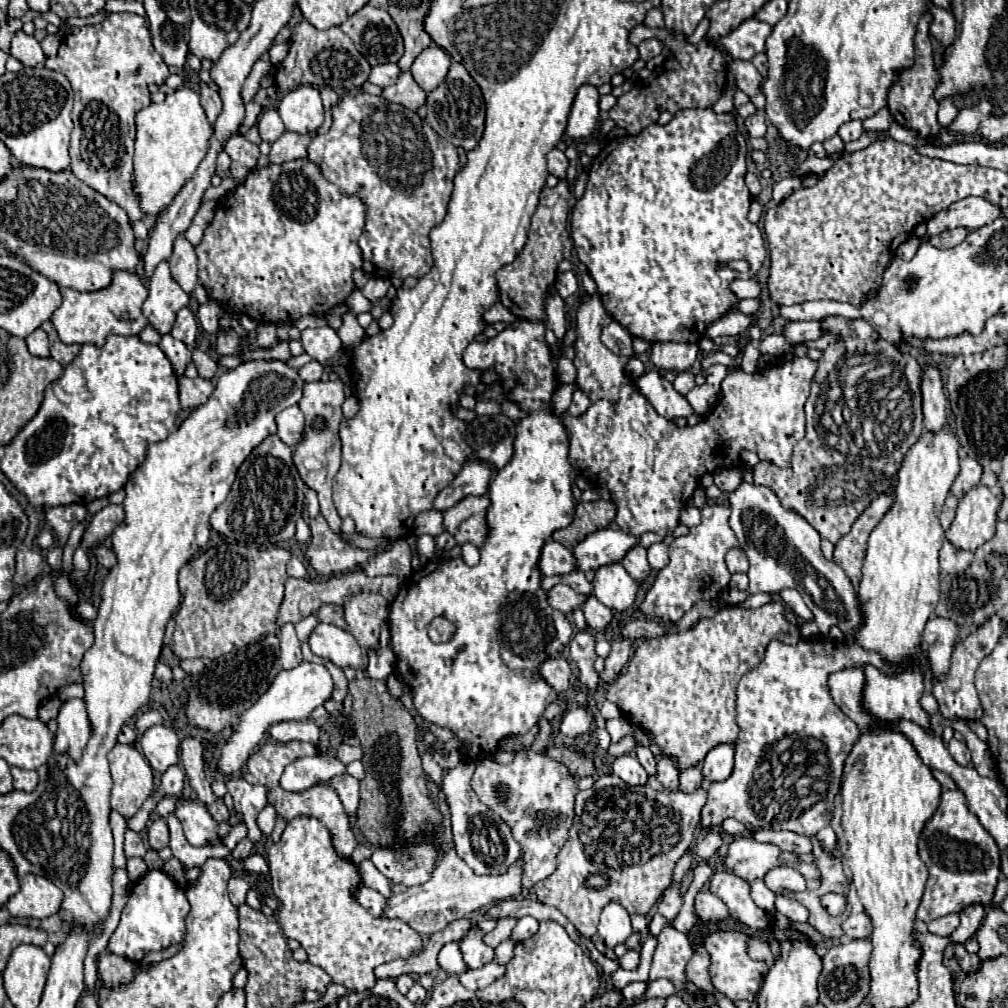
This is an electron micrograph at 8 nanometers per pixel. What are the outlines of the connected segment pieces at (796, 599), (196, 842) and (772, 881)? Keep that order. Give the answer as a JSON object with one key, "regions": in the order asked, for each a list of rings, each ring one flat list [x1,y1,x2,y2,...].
{"regions":[[[782,590,780,596,782,596,782,600,786,602,786,606,790,606,792,612,794,612,800,620,804,620,804,622,812,622,812,620,814,620,814,614,810,612,810,608,806,608,806,604,804,604,804,600,802,600,800,594,796,594,794,590]],[[182,802,176,808,176,814,184,826,184,834,192,846,208,846,218,836,218,822,210,816,210,812,194,802]],[[778,866,778,868,772,868,770,872,766,872,764,884,776,894,780,894,780,892,804,892,806,890,804,876,798,870,788,868,788,866]]]}

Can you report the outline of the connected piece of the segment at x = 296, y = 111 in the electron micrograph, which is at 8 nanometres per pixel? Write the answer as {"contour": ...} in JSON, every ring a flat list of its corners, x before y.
{"contour":[[306,84,286,92,278,104,278,114,290,132,314,132,324,122,324,108,318,88]]}

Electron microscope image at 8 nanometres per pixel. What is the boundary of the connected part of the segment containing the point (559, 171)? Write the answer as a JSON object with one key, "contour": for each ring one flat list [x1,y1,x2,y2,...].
{"contour":[[554,148,550,154,548,154,548,172,552,176,556,176,558,180,562,180,566,176,566,170,568,170,568,164,570,160,566,158,566,154,558,148]]}

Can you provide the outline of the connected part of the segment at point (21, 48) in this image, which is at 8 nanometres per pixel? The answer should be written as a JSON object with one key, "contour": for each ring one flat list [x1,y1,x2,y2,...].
{"contour":[[18,30,12,38,10,56,14,56,24,66,42,66,46,60,40,42,34,36,26,36,22,30]]}

